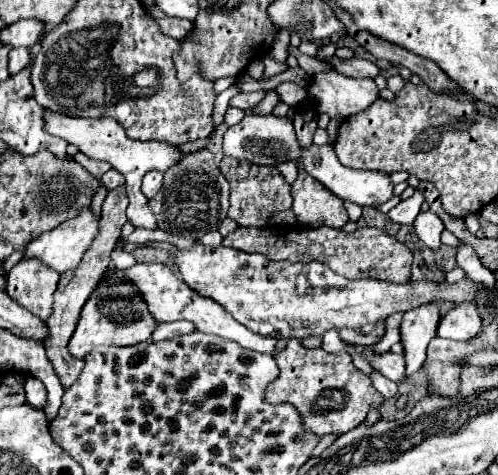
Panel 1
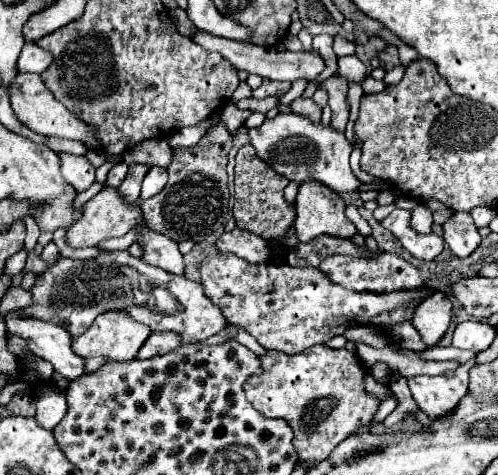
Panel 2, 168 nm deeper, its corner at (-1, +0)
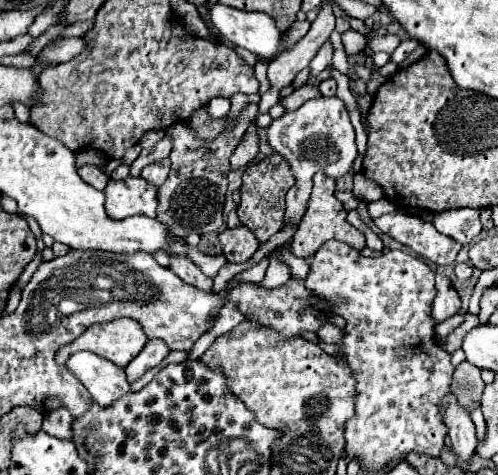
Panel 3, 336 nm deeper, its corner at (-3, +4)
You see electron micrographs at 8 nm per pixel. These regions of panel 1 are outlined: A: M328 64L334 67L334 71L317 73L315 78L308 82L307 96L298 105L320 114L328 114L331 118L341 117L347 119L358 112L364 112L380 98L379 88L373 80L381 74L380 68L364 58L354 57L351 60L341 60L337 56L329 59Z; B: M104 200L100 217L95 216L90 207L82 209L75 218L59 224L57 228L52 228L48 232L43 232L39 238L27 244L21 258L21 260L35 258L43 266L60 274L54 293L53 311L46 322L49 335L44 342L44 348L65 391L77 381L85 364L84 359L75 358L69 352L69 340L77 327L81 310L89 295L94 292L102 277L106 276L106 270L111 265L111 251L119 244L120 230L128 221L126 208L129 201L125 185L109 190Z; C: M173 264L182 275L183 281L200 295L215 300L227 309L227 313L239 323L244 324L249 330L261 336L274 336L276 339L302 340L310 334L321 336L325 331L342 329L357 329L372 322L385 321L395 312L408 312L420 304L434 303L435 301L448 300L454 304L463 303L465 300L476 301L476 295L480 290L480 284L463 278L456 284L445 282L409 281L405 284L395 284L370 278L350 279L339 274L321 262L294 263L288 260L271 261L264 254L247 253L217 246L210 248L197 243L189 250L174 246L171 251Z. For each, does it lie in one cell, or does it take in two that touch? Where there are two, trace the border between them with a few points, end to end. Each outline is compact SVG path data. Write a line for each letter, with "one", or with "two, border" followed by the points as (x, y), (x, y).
A: two, border (333, 71), (338, 71), (350, 77), (370, 77), (372, 79)
B: two, border (100, 217), (97, 224), (97, 233), (76, 266), (60, 275)
C: one

